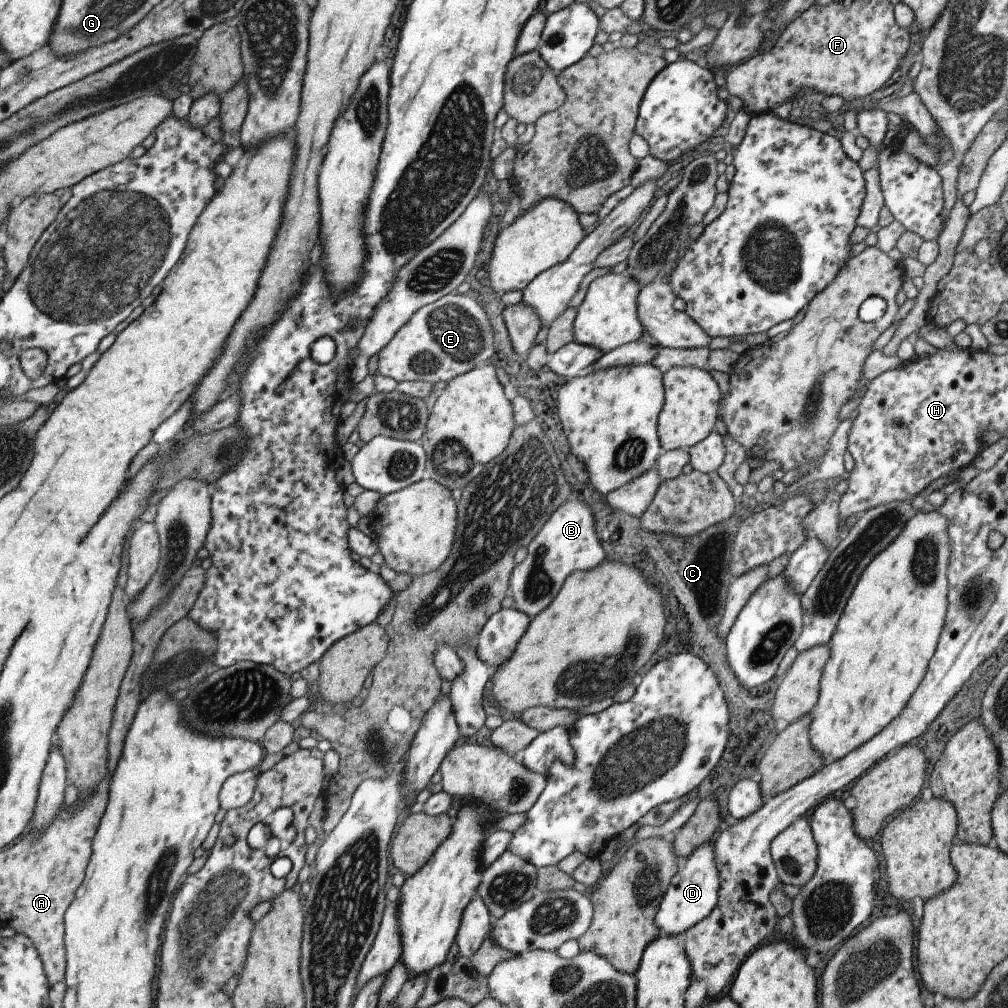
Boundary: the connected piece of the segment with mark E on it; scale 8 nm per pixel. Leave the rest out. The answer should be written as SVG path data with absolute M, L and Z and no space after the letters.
M447 294L419 308L379 350L377 374L395 382L447 382L488 363L493 354L493 330L487 314L472 295Z

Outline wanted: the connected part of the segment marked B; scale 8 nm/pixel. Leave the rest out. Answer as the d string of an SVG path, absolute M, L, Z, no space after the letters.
M568 498L549 519L527 548L527 554L520 563L513 566L509 576L508 594L513 598L512 607L533 618L544 610L561 589L563 580L571 572L585 572L597 568L604 561L601 549L593 530L593 512L589 504Z

